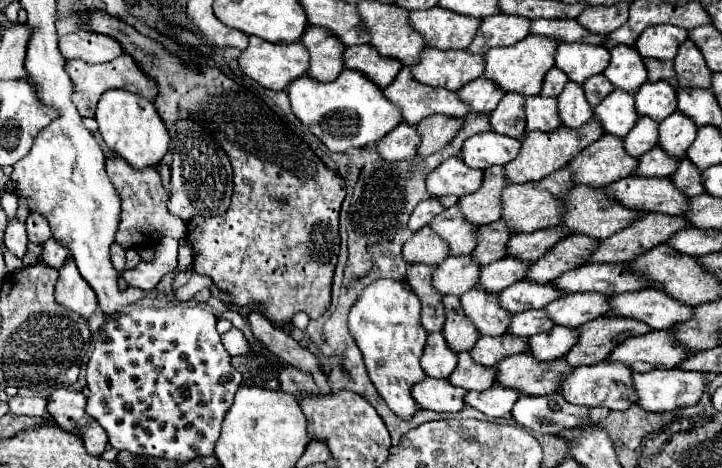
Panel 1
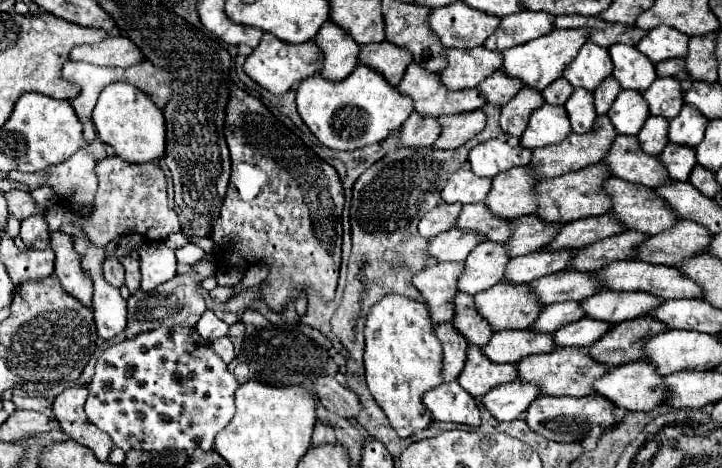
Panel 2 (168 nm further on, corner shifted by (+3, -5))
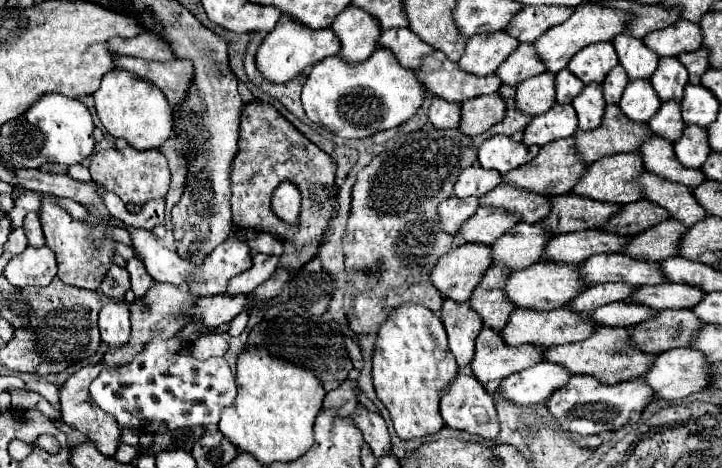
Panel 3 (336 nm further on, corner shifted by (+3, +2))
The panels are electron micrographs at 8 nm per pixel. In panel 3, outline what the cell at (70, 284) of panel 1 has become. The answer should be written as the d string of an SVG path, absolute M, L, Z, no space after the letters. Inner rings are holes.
M43 198L39 216L41 216L43 232L45 232L45 242L47 246L51 246L51 250L57 256L57 266L59 266L57 276L69 286L97 290L111 266L111 256L113 256L111 238L105 236L105 230L109 228L107 222L99 222L95 216L89 216L87 222L73 220L51 198Z

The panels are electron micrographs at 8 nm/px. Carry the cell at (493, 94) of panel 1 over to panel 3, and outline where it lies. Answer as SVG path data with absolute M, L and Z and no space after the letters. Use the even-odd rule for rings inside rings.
M519 44L519 48L497 68L495 76L507 86L517 86L525 78L537 76L541 72L543 64L539 62L539 58L535 58L531 44Z

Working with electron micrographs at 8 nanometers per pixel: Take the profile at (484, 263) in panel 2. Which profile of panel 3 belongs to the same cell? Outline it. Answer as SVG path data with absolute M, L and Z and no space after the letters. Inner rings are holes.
M515 224L491 244L491 264L509 268L511 272L523 270L539 262L539 250L543 250L547 238L551 234L543 234L537 224Z

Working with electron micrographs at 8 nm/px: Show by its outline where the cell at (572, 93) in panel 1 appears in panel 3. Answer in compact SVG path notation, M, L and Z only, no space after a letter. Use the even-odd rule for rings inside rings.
M595 82L585 84L583 92L579 96L575 96L571 104L577 112L579 128L591 130L601 124L605 102L603 102L603 92L599 92L599 84L595 84Z

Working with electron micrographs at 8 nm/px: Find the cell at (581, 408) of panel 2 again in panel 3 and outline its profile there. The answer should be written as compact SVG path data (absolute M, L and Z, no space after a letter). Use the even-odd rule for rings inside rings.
M571 376L563 388L557 388L547 398L547 410L555 418L557 426L571 434L599 434L607 430L617 430L625 424L637 424L643 408L651 402L651 390L643 382L621 382L615 386L603 386L595 378Z

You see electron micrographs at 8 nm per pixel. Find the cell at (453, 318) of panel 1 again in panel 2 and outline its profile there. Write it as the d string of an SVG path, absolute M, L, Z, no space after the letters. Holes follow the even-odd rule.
M459 293L455 297L455 319L453 325L465 335L465 339L473 345L487 345L487 341L493 335L491 325L479 317L479 311L475 309L475 299L469 293Z

